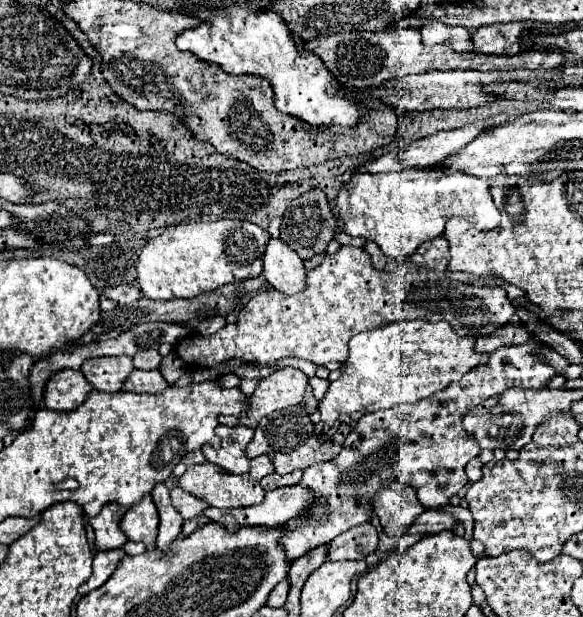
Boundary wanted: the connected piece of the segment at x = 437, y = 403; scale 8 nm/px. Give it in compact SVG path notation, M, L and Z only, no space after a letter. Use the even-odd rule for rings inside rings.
M537 341L499 347L489 355L486 364L478 365L463 375L463 379L457 379L457 383L445 387L445 391L437 391L437 395L423 399L421 403L365 413L357 421L355 429L347 435L337 459L305 469L301 485L313 489L327 501L329 515L321 513L321 507L315 505L309 517L287 521L285 527L289 529L289 533L281 539L287 557L295 561L309 549L329 543L343 531L369 521L369 515L373 511L373 493L391 479L415 487L419 501L427 509L445 505L449 497L457 495L465 487L465 483L469 481L465 475L465 465L481 451L473 437L463 429L461 417L473 405L479 405L483 399L499 395L509 387L547 387L547 381L555 375L555 371L551 365L539 363L535 359L535 353L541 347L543 343ZM357 497L361 499L361 503L355 501Z

